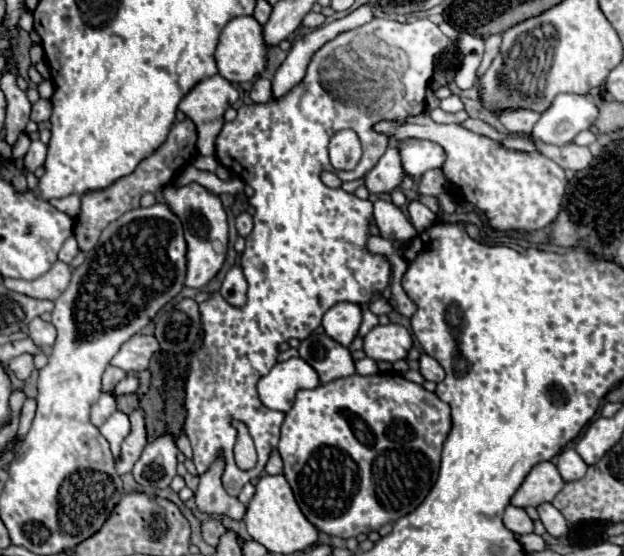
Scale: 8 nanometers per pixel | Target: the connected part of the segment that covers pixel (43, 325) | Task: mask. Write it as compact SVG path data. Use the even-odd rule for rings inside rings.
M34 318L28 324L28 334L34 340L34 344L40 348L52 348L54 346L54 336L56 336L54 326L50 322L44 322L42 318Z

